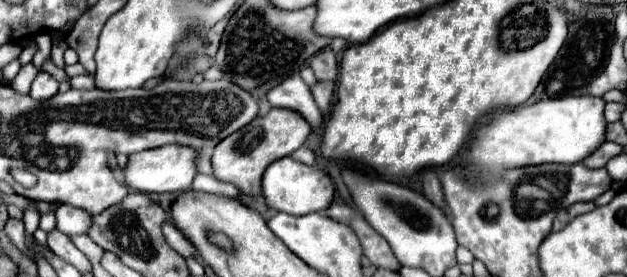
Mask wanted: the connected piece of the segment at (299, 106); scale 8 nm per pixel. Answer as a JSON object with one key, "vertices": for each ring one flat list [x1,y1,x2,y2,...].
{"vertices":[[293,74,285,78,279,86,271,88,267,92,267,100,275,108,287,108,301,114,309,122,311,130,317,130,323,124,323,114,313,102,313,94,299,74]]}

